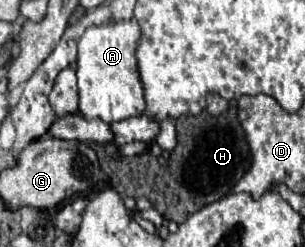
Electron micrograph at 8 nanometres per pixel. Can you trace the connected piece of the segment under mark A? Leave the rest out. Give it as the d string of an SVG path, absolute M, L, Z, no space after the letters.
M135 20L113 22L107 26L91 26L79 40L79 56L77 56L77 80L79 80L79 112L87 118L101 118L105 122L119 122L129 116L139 116L145 110L145 94L143 84L139 82L137 58L135 50L139 46L139 24Z

